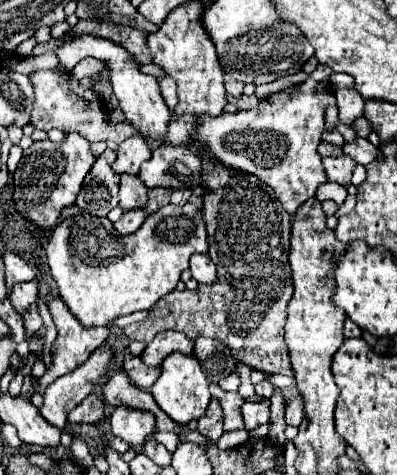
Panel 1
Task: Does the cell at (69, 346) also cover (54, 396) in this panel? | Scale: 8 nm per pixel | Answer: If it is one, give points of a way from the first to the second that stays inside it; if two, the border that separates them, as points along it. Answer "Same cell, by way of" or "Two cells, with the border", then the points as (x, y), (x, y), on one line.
Two cells, with the border (44, 397), (46, 388), (55, 379), (70, 373), (79, 365), (82, 365), (100, 346), (106, 344)

